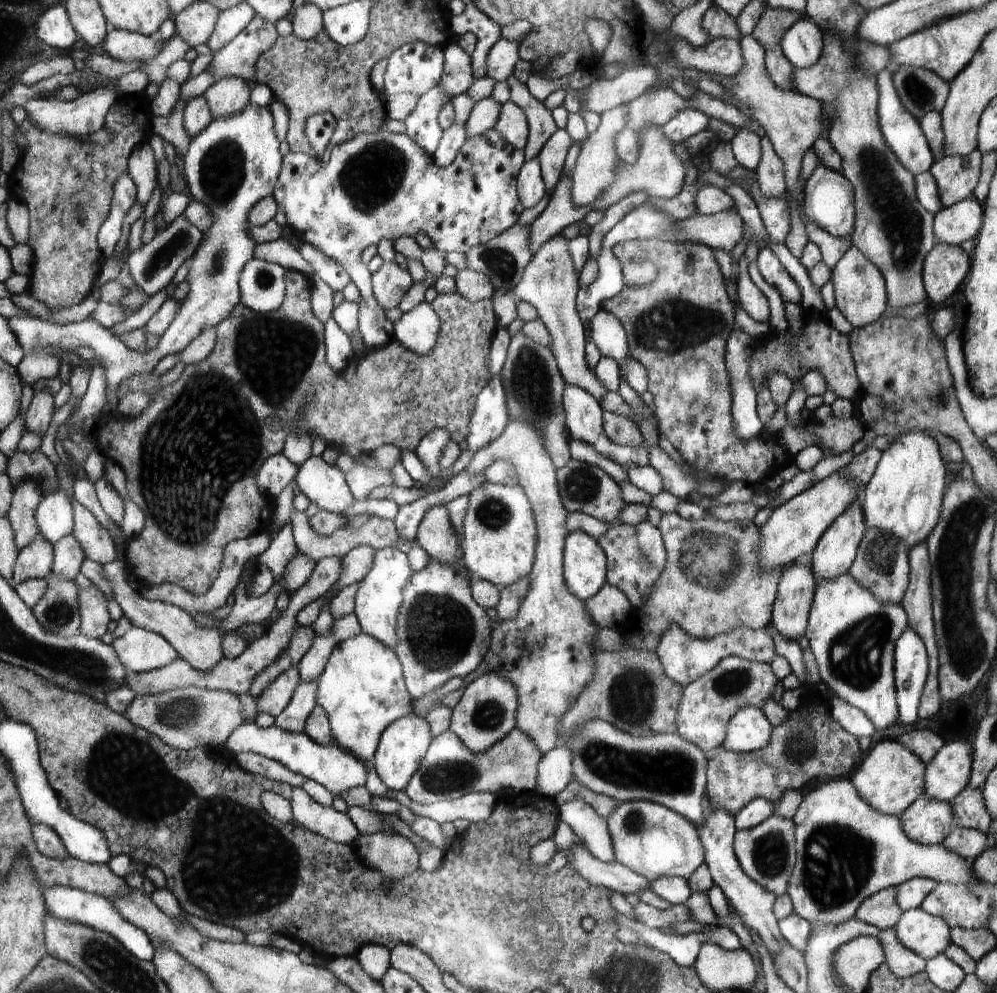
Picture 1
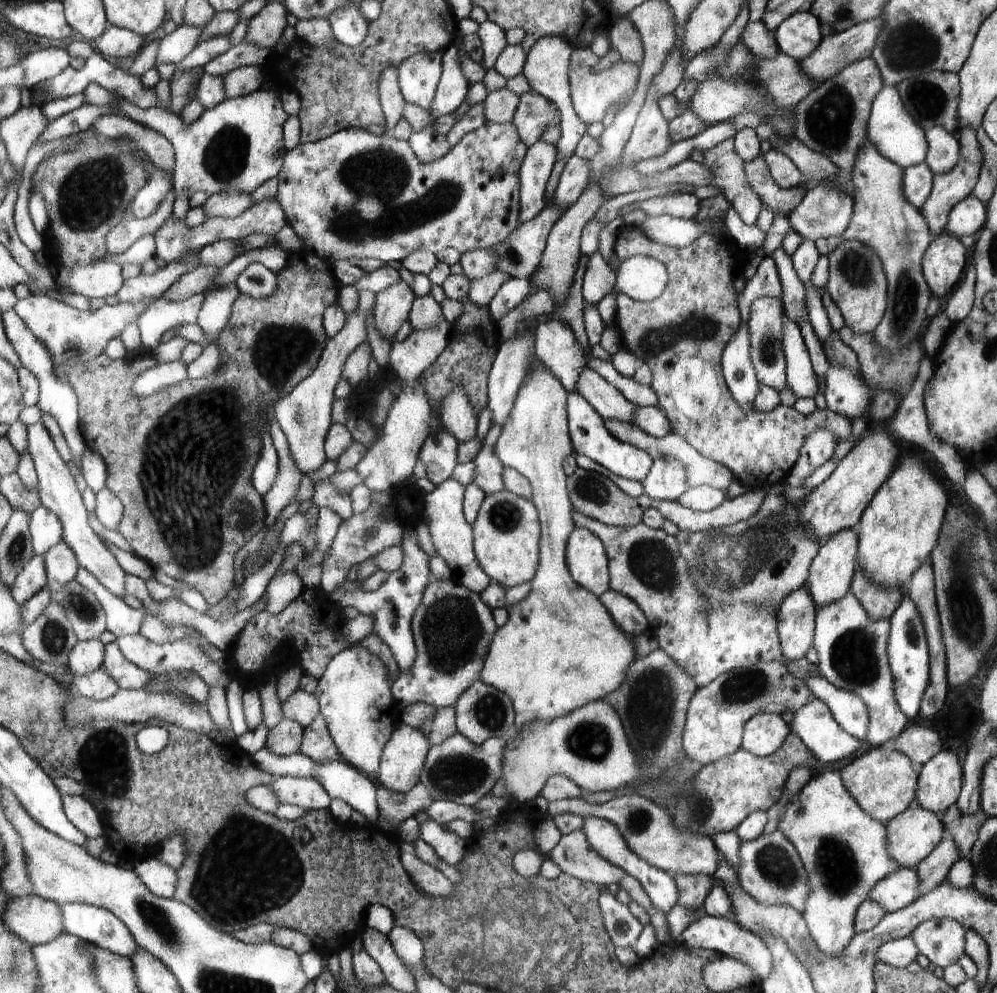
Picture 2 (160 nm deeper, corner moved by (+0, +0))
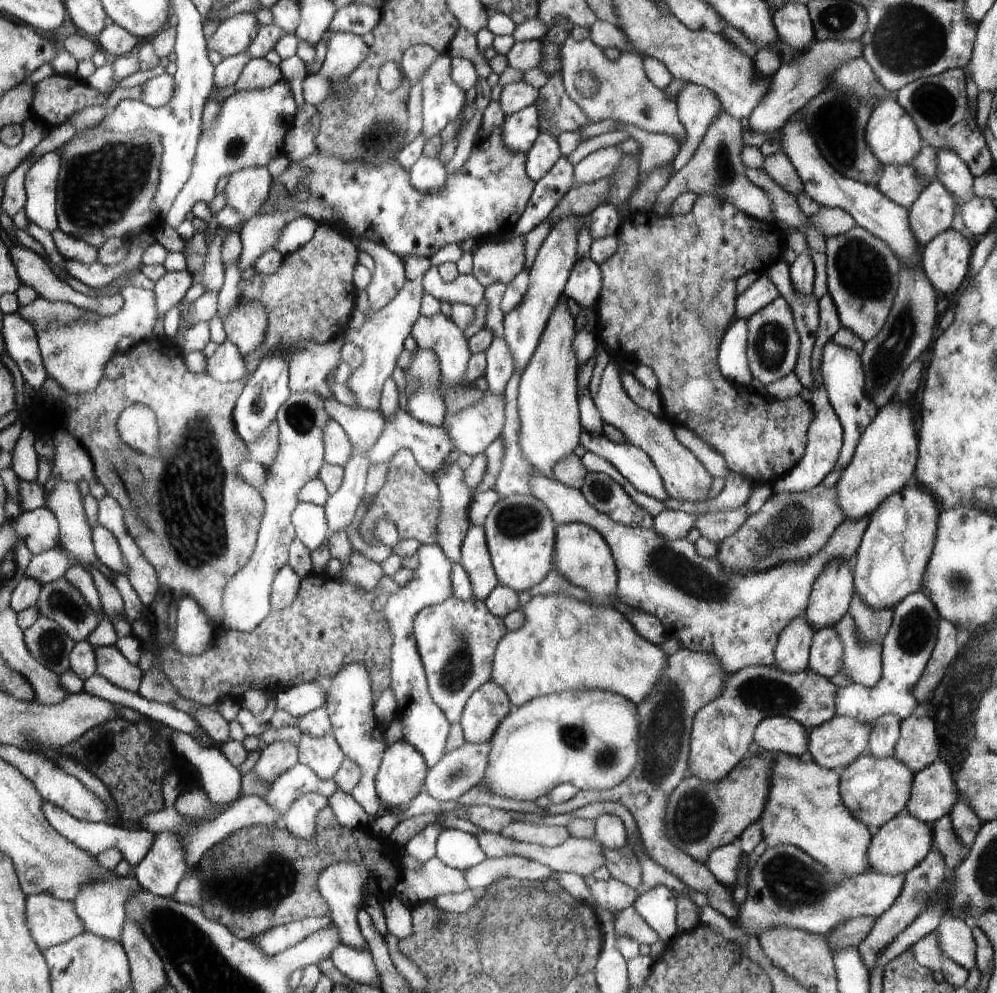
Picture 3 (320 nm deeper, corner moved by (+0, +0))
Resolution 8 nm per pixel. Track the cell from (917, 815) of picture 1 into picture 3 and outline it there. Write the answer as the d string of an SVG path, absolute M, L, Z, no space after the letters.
M904 808L896 818L884 825L875 835L868 850L870 870L883 875L905 876L925 860L933 850L933 833L931 826L918 820Z

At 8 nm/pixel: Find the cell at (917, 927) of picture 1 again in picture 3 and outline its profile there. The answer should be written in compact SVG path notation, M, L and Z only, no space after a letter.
M942 915L936 928L941 952L967 971L977 968L976 943L971 928L958 917Z

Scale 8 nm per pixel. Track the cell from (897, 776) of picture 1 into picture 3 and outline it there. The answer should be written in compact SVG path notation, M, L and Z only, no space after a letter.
M869 749L840 772L841 795L848 810L875 835L884 825L896 818L909 802L915 774L895 757L874 758Z

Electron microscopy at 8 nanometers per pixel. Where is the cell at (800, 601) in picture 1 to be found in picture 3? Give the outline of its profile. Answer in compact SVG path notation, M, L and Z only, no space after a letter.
M804 614L790 621L777 642L774 666L790 674L806 671L813 632L814 628Z

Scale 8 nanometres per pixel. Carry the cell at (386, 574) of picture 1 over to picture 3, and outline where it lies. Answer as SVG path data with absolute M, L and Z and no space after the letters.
M438 543L421 544L416 555L418 556L418 568L412 571L412 580L401 590L389 595L382 607L385 610L387 625L393 634L392 682L389 688L397 704L397 713L394 719L398 719L402 726L402 740L416 747L423 754L429 768L432 768L444 756L450 724L430 696L425 667L413 636L413 618L422 609L441 605L445 600L454 597L453 561Z

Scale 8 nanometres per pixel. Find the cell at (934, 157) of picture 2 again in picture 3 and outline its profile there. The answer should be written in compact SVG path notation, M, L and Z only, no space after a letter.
M937 150L936 180L946 187L958 208L975 197L974 179L966 163L954 151Z

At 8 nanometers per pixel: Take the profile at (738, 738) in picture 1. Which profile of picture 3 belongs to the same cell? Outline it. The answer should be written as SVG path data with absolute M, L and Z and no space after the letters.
M766 717L753 734L754 744L762 752L782 753L800 757L809 748L809 738L802 723L791 718Z

